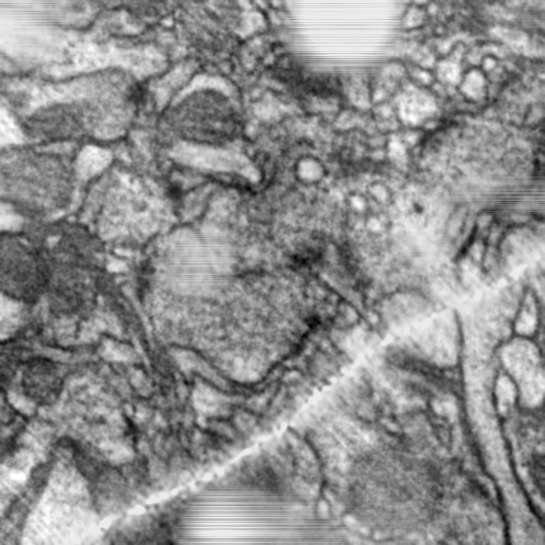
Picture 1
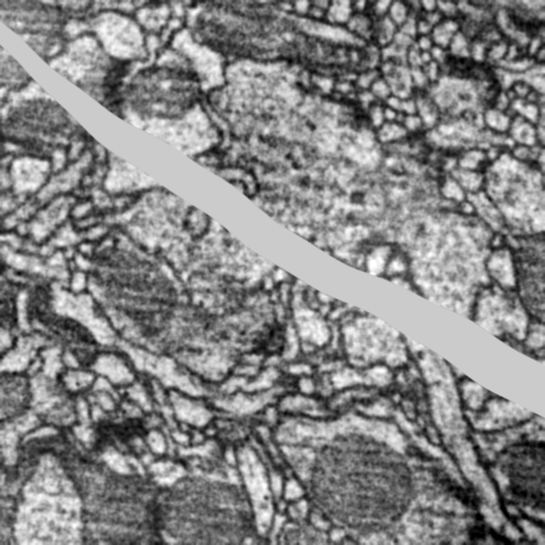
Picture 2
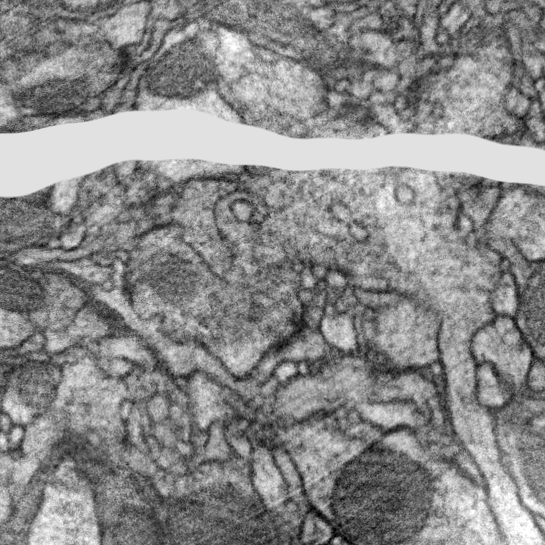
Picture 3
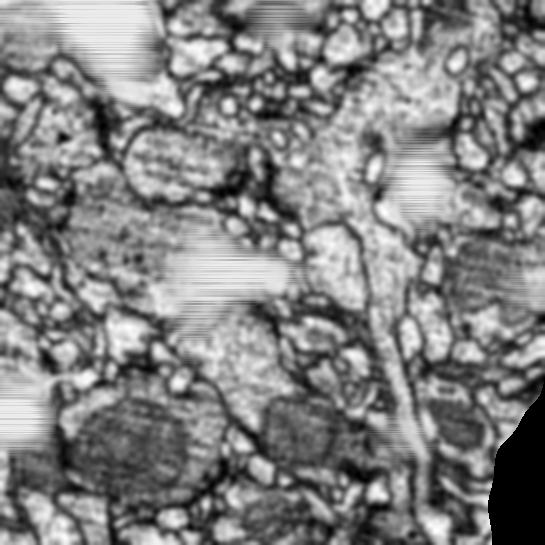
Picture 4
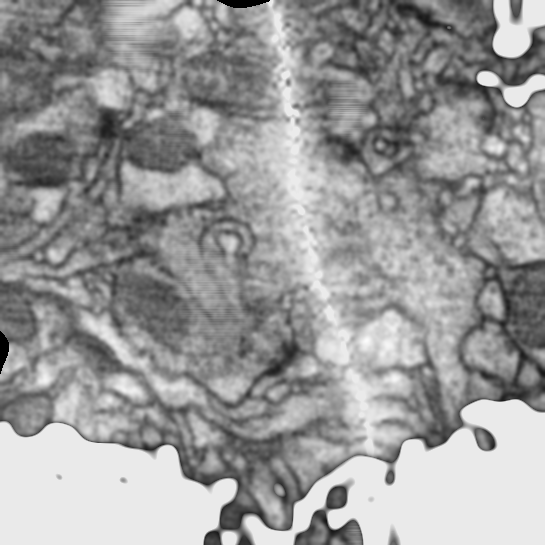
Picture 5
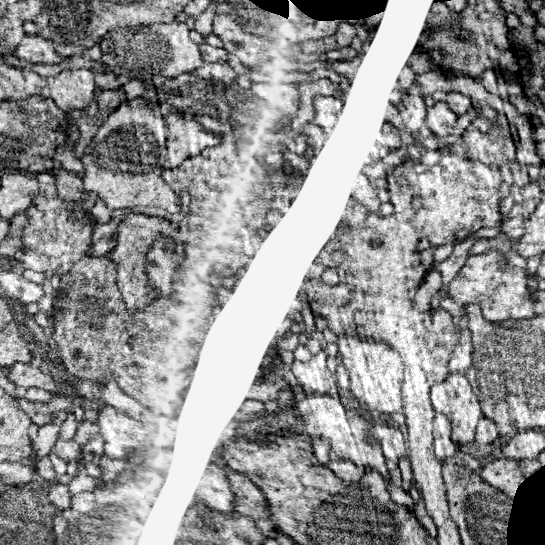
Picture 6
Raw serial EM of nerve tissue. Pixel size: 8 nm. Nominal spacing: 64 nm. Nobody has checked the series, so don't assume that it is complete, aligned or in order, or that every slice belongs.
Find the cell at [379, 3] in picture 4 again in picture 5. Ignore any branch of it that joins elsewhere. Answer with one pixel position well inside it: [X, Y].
[407, 84]

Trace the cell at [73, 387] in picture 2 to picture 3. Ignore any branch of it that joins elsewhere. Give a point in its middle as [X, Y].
[120, 369]

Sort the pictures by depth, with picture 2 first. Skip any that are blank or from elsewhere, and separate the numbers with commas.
2, 5, 3, 6, 1, 4

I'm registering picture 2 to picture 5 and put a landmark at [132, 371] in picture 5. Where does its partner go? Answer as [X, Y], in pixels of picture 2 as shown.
[111, 352]

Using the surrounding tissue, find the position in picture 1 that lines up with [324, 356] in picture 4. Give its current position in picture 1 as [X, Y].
[419, 410]

